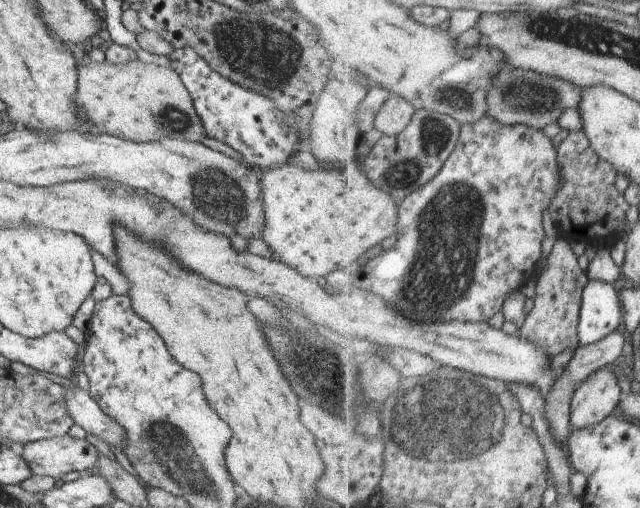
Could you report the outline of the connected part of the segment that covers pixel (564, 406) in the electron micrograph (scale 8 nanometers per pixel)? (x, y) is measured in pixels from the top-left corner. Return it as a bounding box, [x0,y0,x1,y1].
[545,331,624,445]

